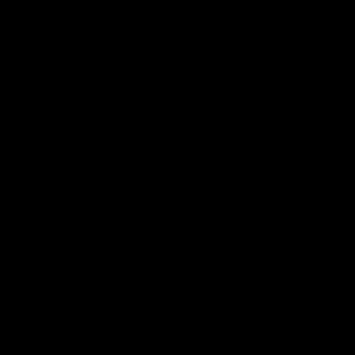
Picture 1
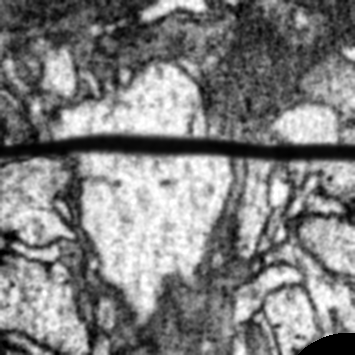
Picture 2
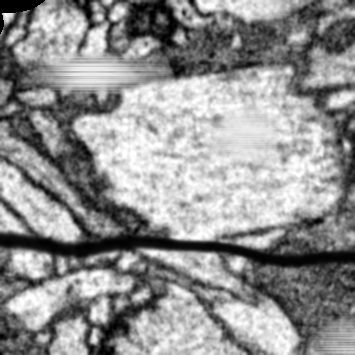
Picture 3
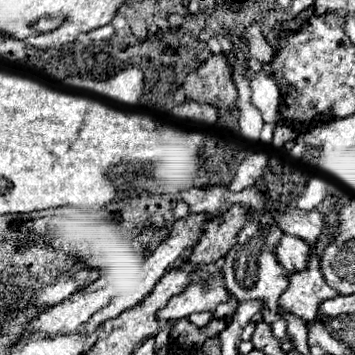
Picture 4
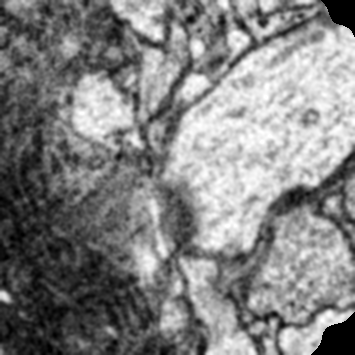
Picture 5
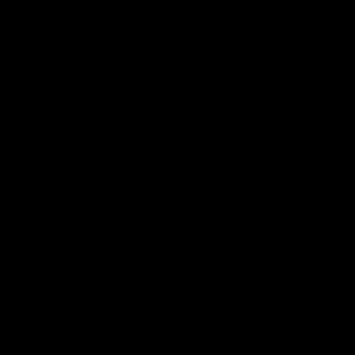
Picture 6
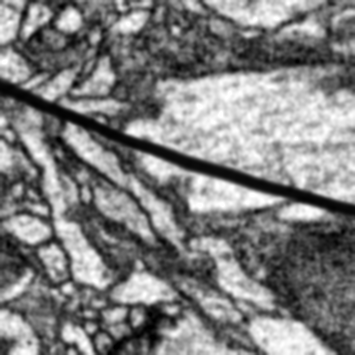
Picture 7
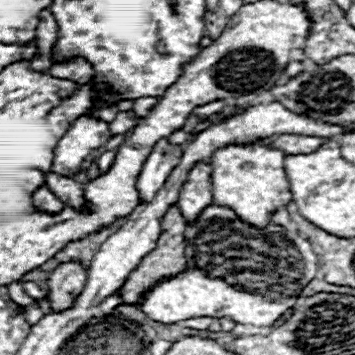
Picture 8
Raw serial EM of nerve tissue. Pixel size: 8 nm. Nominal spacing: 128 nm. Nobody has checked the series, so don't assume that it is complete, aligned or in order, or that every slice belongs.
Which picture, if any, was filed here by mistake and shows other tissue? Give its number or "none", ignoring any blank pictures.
8

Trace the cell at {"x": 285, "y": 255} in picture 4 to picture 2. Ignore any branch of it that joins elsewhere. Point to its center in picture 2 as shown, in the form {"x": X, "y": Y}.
{"x": 290, "y": 311}

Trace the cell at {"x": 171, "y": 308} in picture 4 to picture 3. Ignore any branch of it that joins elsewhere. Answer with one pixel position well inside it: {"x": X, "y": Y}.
{"x": 39, "y": 305}

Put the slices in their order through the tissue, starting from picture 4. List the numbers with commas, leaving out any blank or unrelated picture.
4, 7, 3, 2, 5

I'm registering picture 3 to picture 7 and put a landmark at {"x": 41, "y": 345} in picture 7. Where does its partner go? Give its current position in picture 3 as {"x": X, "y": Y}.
{"x": 40, "y": 341}

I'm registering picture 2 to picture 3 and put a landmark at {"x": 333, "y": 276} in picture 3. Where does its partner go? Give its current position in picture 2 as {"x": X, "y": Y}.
{"x": 281, "y": 30}

